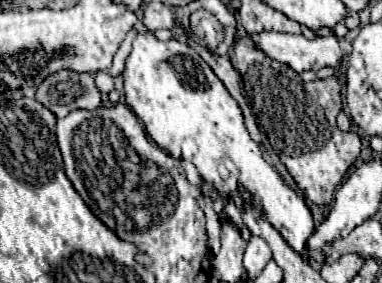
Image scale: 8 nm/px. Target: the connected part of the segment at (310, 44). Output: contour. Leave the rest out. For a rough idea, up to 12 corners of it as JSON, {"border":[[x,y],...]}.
{"border":[[261,32],[255,44],[295,72],[335,68],[337,38]]}

